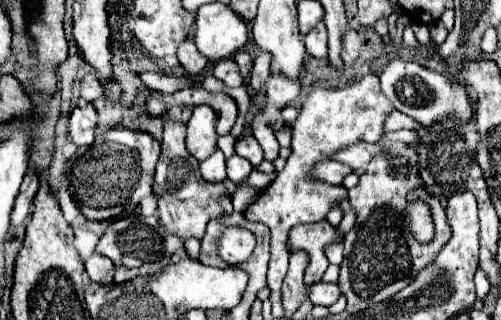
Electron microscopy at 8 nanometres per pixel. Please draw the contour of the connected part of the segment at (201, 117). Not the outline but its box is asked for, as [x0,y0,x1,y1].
[186,105,216,161]

